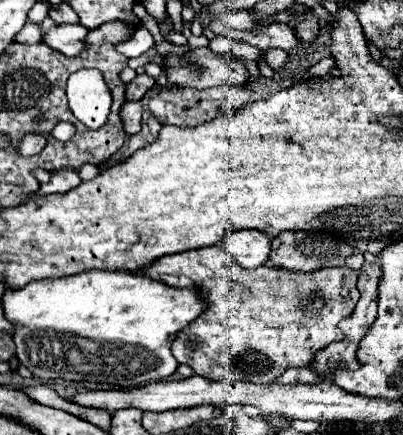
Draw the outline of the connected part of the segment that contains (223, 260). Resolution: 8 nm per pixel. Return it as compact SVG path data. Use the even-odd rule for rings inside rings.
M208 246L202 250L188 250L180 254L162 256L150 266L136 270L136 274L150 280L160 280L172 288L190 288L206 294L208 308L186 330L176 334L172 342L172 354L178 362L188 364L198 376L208 380L242 380L252 384L266 384L278 378L290 366L308 366L314 354L326 348L330 342L342 340L338 322L350 316L358 302L358 272L348 266L320 268L314 272L288 272L274 266L258 266L246 270L232 260L222 246Z

